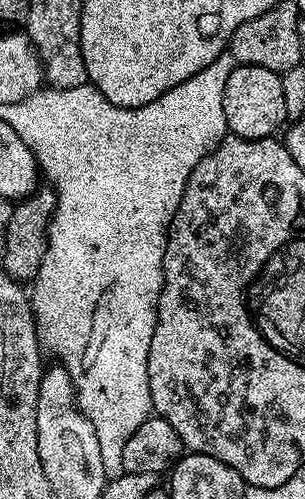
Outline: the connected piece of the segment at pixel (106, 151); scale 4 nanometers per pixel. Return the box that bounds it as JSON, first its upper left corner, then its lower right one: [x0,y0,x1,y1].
[16,55,237,478]

